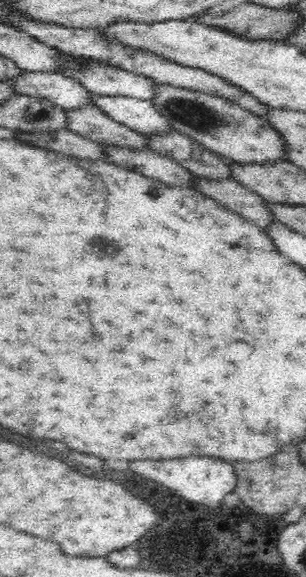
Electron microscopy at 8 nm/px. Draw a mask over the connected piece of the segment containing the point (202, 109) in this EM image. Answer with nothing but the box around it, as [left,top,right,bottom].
[150,83,284,163]

